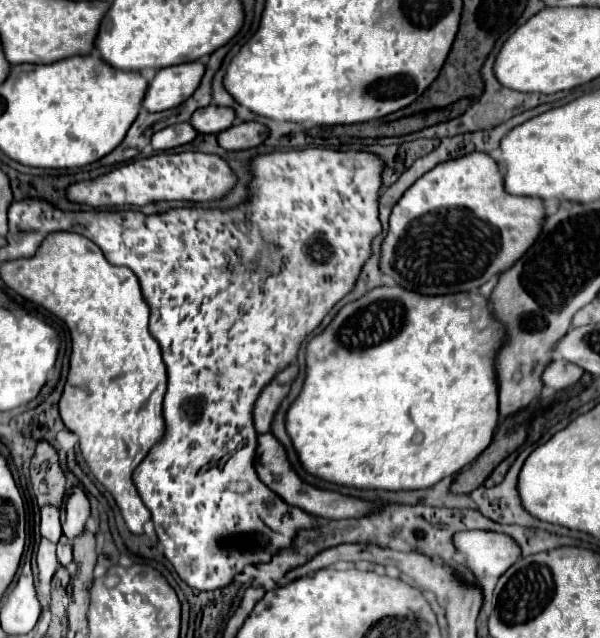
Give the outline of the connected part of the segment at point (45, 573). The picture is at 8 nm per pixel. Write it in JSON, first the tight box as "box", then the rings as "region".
{"box":[37,540,59,586],"region":[[[41,540],[39,552],[37,552],[37,570],[39,570],[37,578],[39,578],[41,586],[49,586],[57,566],[59,566],[59,562],[55,556],[55,544],[51,544],[49,540]]]}

